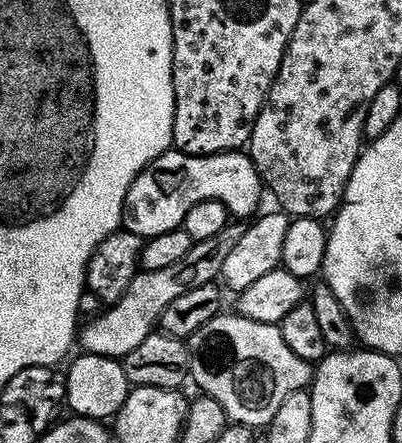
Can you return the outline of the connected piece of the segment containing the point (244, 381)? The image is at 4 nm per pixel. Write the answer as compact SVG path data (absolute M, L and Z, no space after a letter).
M225 311L212 317L199 331L187 339L189 346L189 375L192 384L197 384L202 394L211 399L219 399L226 418L238 425L250 427L268 427L275 411L287 395L305 389L313 379L314 366L308 361L299 359L291 347L287 347L280 328L276 324L259 323L254 319L240 317L237 312Z

